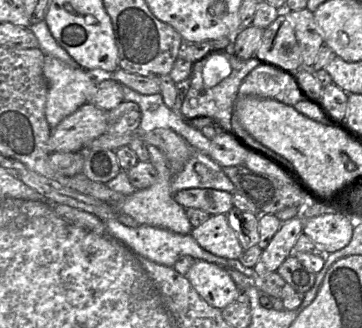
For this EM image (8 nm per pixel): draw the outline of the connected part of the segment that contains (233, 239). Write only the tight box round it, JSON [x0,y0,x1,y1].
[191,214,245,259]

